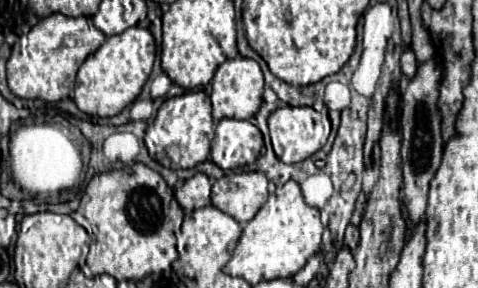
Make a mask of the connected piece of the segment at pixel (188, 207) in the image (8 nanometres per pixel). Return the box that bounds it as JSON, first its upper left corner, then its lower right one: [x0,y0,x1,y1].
[176,173,212,213]

